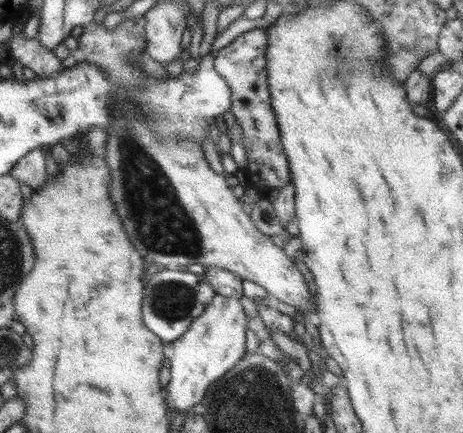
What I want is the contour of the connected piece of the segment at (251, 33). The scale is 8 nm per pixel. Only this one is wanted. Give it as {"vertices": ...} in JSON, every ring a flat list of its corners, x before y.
{"vertices":[[252,29,242,33,228,46,214,52,214,66,226,81,231,93,230,112,236,116,243,132,248,165,248,182,261,187,263,192,272,188,280,192,286,184,290,184,291,173,289,160,281,143,280,129,270,102,266,64,266,34,262,29]]}

